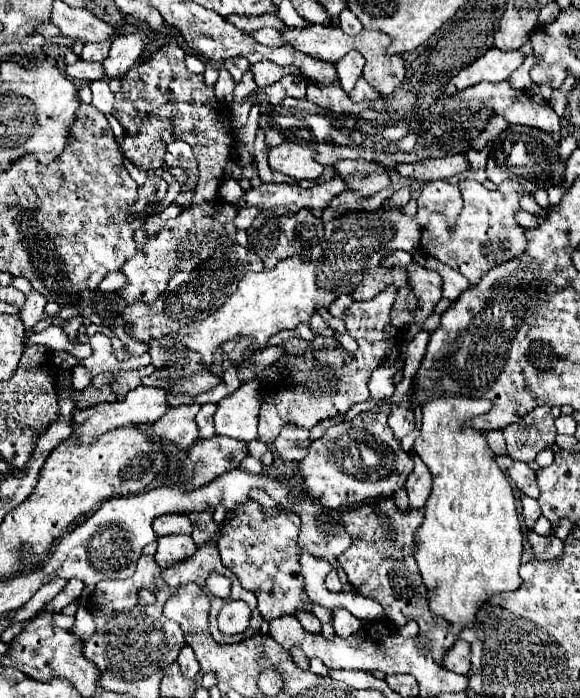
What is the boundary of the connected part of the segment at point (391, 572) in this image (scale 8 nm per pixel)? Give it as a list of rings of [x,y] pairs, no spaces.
[[[375,499],[373,503],[365,503],[357,509],[343,511],[339,523],[345,527],[345,531],[349,531],[353,543],[337,557],[337,561],[347,573],[353,589],[363,597],[375,599],[391,623],[403,627],[405,623],[415,621],[419,625],[419,635],[425,637],[425,645],[433,659],[441,663],[443,655],[457,637],[449,633],[449,623],[443,617],[437,617],[429,611],[425,599],[427,587],[423,585],[413,557],[415,533],[423,523],[423,515],[423,509],[397,509],[393,499]]]

